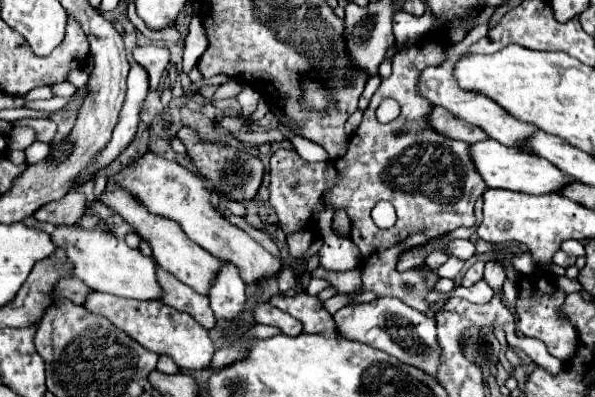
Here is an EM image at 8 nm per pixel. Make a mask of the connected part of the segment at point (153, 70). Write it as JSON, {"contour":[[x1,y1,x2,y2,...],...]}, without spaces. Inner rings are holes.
{"contour":[[136,45,132,49,132,57,136,63,144,65,152,77,152,89,158,89,160,77,170,63,170,49,158,45]]}

